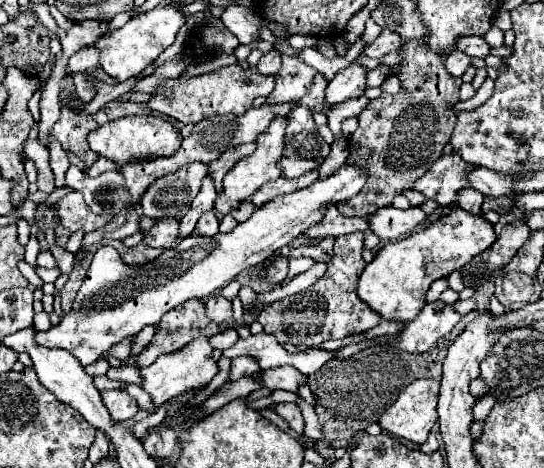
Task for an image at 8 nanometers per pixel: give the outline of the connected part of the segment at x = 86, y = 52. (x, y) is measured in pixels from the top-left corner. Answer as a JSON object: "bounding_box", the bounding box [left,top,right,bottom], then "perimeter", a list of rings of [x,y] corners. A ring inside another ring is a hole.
{"bounding_box":[66,45,99,76],"perimeter":[[[86,45],[69,58],[66,75],[71,76],[75,72],[92,69],[98,65],[98,62],[99,50],[94,45]]]}

